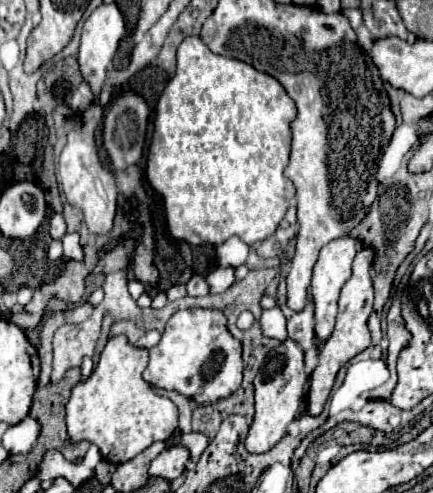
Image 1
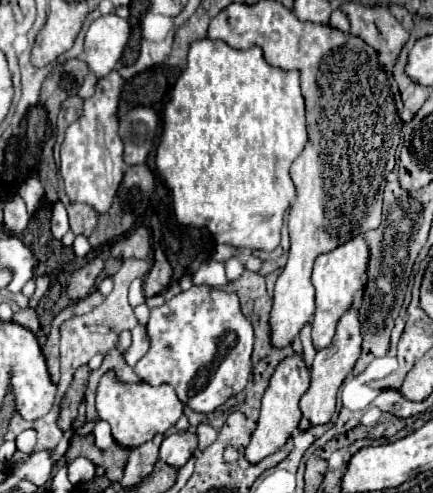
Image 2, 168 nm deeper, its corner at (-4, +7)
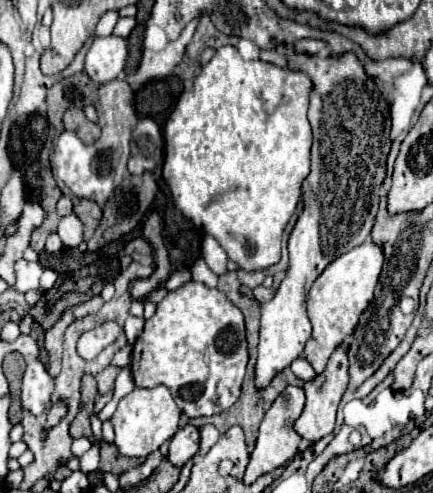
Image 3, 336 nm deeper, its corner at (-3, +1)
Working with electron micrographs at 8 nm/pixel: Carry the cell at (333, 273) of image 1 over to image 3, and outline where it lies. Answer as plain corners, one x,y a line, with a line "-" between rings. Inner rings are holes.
367,241
351,249
349,253
337,257
315,279
309,291
309,301
307,301
307,313
313,323
313,333
305,345
305,359
313,365
315,373
321,373
325,369
327,359
331,357
335,347
341,345
345,337
351,335
361,313
367,309
369,301
373,299
373,289
381,273
381,267
383,267
381,247

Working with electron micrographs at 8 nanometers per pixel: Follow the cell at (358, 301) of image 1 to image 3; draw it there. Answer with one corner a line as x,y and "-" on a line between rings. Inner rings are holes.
339,345
333,351
333,355
329,357
329,363
327,363
325,371
315,375
315,379
311,379
311,381
307,381
303,385
307,401
305,401
303,413
297,417
297,421
293,425
295,431
303,439
307,439
309,443
315,443
315,441
319,441
321,437
325,437
325,435
329,435
333,431
337,405
339,405
339,401
341,401
341,397
343,397
343,393
347,389
347,383
349,383
349,357
347,357
347,349
343,345

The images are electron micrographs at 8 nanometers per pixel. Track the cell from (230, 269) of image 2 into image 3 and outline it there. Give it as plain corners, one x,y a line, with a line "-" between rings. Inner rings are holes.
209,235
203,241
203,259
209,265
209,269
213,269
217,275
225,275
227,273
229,257
221,249
221,245
213,237
209,237

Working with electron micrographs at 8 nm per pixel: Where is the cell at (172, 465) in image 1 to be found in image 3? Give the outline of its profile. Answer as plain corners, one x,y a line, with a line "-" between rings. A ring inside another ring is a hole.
185,425
173,435
167,459
175,467
183,467
197,451
199,451
199,429
195,429
193,425

